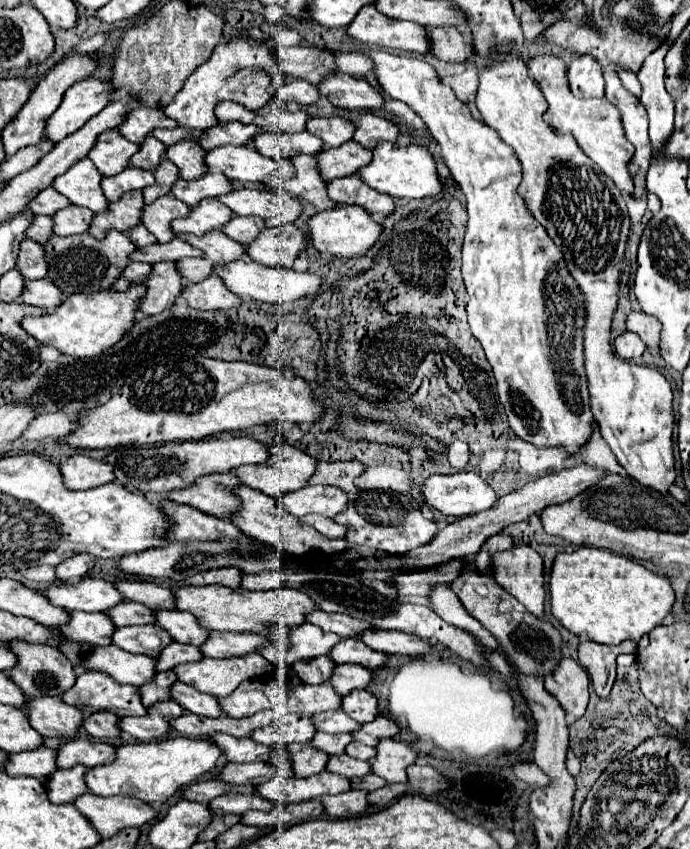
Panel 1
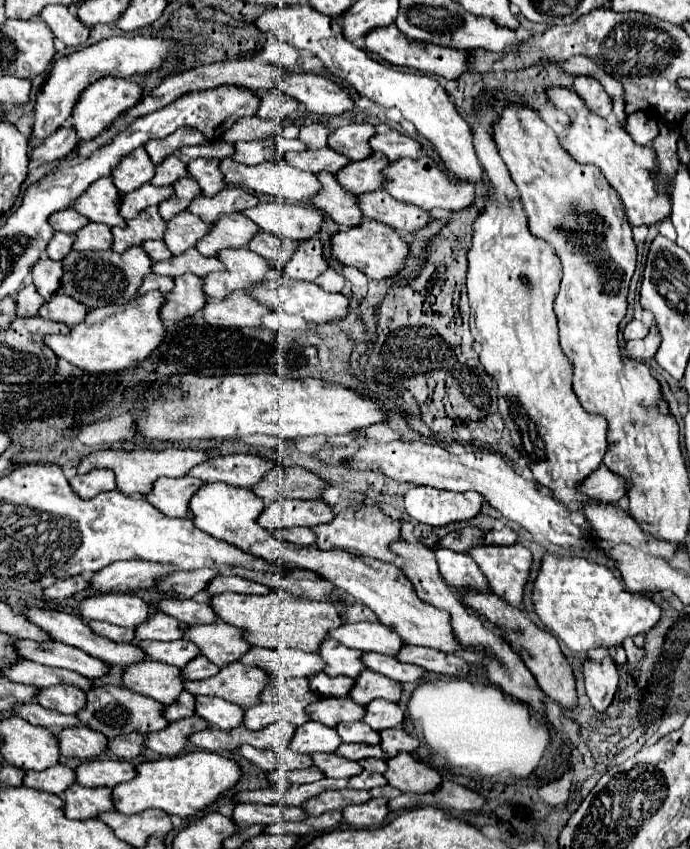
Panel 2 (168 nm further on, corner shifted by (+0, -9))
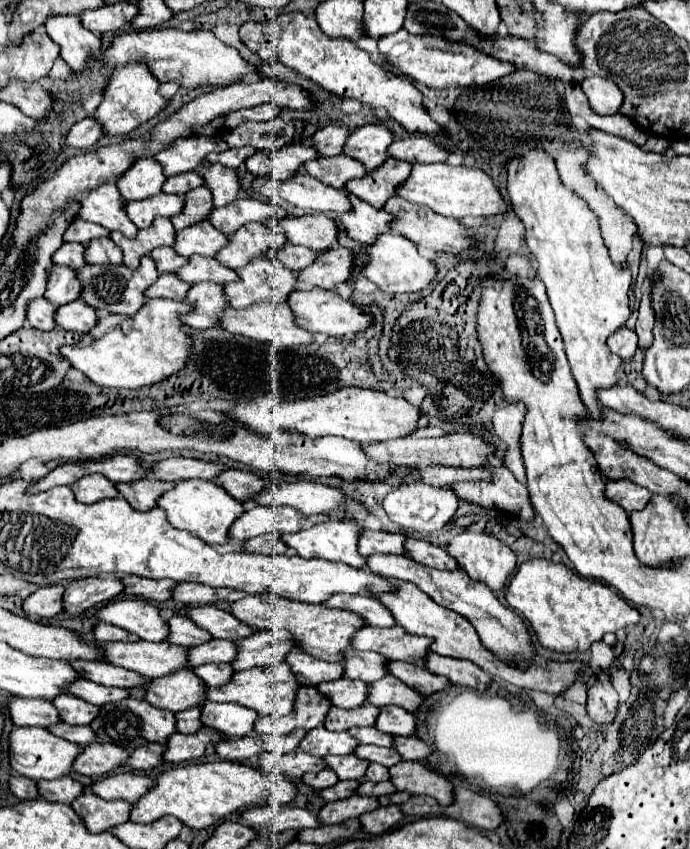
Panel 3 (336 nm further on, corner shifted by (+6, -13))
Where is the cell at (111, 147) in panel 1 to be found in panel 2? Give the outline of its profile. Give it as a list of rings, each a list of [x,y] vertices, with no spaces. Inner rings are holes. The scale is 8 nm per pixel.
[[[141,148],[135,150],[135,154],[131,154],[129,158],[125,158],[121,166],[117,166],[117,174],[113,174],[113,182],[121,194],[127,194],[147,184],[153,176],[155,176],[155,164],[151,162],[145,148]]]

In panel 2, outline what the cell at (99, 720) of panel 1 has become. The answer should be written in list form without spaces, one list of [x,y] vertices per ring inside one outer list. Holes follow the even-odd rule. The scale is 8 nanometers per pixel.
[[[143,734],[117,736],[115,740],[109,742],[109,752],[121,760],[133,760],[133,758],[141,756],[143,750],[145,750],[145,736]]]

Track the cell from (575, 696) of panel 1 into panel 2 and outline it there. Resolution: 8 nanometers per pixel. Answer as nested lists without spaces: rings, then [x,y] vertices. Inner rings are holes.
[[[471,590],[461,594],[461,602],[469,608],[473,608],[477,614],[485,616],[491,624],[495,624],[499,630],[503,630],[503,638],[509,642],[509,646],[519,654],[519,658],[525,662],[525,666],[531,670],[533,678],[537,680],[537,686],[551,696],[553,700],[559,702],[561,708],[573,708],[577,704],[577,692],[575,692],[575,678],[573,678],[573,670],[569,666],[569,662],[565,660],[565,656],[561,654],[561,648],[555,640],[555,636],[547,630],[537,628],[523,610],[507,604],[503,598],[499,598],[497,594],[491,592],[479,592],[479,590]]]

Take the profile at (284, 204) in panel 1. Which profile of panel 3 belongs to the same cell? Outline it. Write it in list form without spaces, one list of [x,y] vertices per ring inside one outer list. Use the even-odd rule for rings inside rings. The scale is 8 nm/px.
[[[327,214],[287,216],[281,220],[267,220],[265,226],[281,226],[291,244],[301,244],[315,252],[331,248],[337,238],[337,222]]]

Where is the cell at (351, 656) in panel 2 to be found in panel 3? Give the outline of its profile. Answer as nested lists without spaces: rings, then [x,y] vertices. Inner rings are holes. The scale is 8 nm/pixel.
[[[355,652],[355,656],[345,654],[343,678],[361,680],[365,684],[375,682],[385,676],[385,662],[387,660],[375,652]]]

